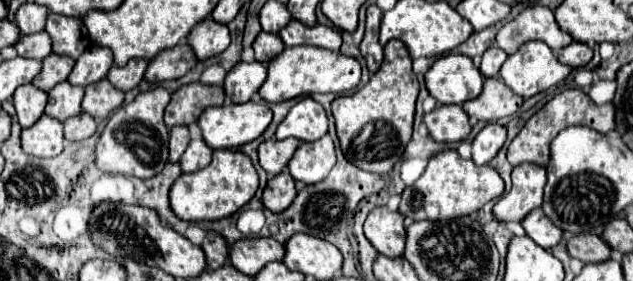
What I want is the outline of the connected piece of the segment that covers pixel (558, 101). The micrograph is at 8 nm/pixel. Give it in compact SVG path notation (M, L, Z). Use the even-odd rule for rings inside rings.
M567 89L559 95L555 95L541 111L537 111L527 123L525 127L519 131L519 135L511 141L509 149L507 149L507 159L513 167L531 161L537 165L547 165L549 163L549 143L553 141L553 137L563 131L565 127L571 125L585 125L585 127L593 127L599 133L609 133L611 129L615 129L615 109L613 103L605 103L605 105L595 105L591 101L591 97L587 93L583 93L581 89Z

